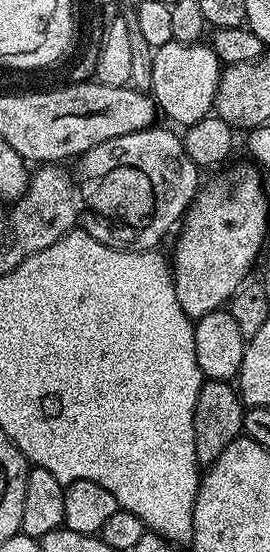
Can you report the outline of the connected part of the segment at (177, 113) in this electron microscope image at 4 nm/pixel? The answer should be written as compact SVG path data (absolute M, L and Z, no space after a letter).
M169 40L164 46L154 49L149 91L161 115L163 112L168 119L175 120L181 126L195 124L211 115L223 67L214 49L206 42L185 44Z

